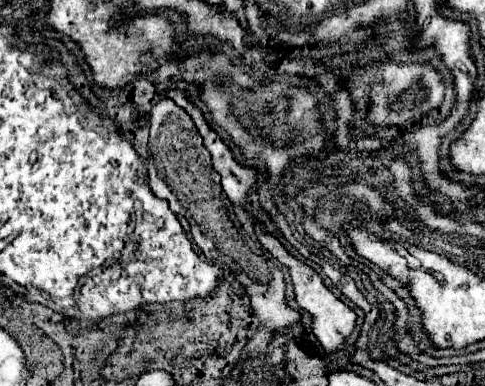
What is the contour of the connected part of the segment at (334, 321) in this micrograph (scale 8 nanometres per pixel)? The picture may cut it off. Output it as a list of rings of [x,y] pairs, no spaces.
[[[259,224],[255,226],[255,230],[257,230],[259,242],[263,244],[263,248],[265,248],[273,258],[277,258],[283,266],[289,268],[289,274],[291,274],[291,280],[293,280],[293,290],[295,290],[295,300],[297,300],[297,304],[299,304],[303,310],[307,310],[307,312],[311,314],[313,334],[315,334],[315,336],[319,338],[319,342],[323,344],[325,352],[333,352],[339,344],[343,344],[343,336],[349,336],[349,334],[353,332],[353,328],[355,328],[355,320],[357,320],[357,314],[355,314],[347,304],[343,304],[335,294],[331,294],[331,292],[325,288],[323,280],[319,278],[319,274],[317,274],[313,268],[309,268],[307,264],[303,264],[303,262],[299,262],[297,258],[293,258],[293,256],[283,248],[283,244],[281,244],[277,238],[271,238],[269,234],[265,234],[265,232],[261,230]]]

